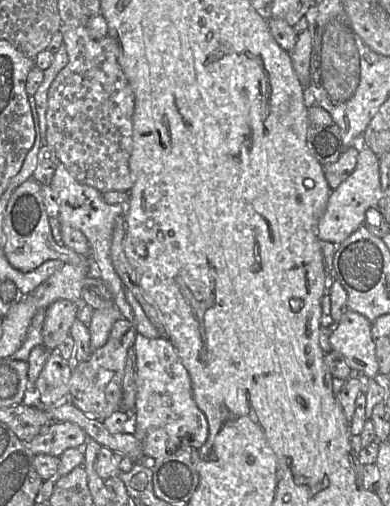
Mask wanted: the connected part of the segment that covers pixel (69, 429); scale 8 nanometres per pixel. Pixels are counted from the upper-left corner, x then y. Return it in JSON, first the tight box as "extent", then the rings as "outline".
{"extent":[27,421,87,457],"outline":[[[56,421],[27,445],[34,455],[47,454],[60,457],[68,448],[83,448],[87,437],[79,425],[68,421]]]}

